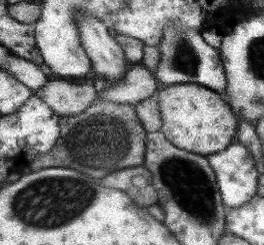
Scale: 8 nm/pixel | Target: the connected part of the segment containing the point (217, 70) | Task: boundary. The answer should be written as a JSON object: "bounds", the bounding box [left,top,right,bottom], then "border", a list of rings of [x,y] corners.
{"bounds":[155,25,228,95],"border":[[[168,25],[163,28],[163,33],[160,43],[157,44],[160,64],[155,73],[162,87],[174,84],[199,84],[221,95],[228,91],[227,72],[223,67],[219,50],[206,44],[196,28]]]}

